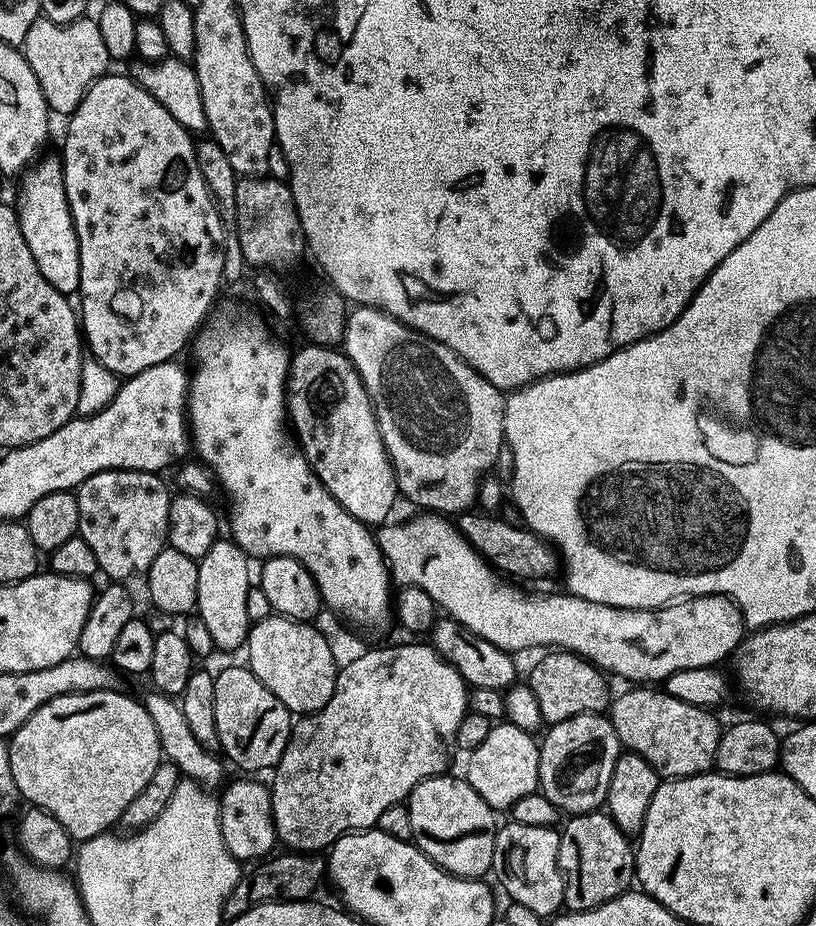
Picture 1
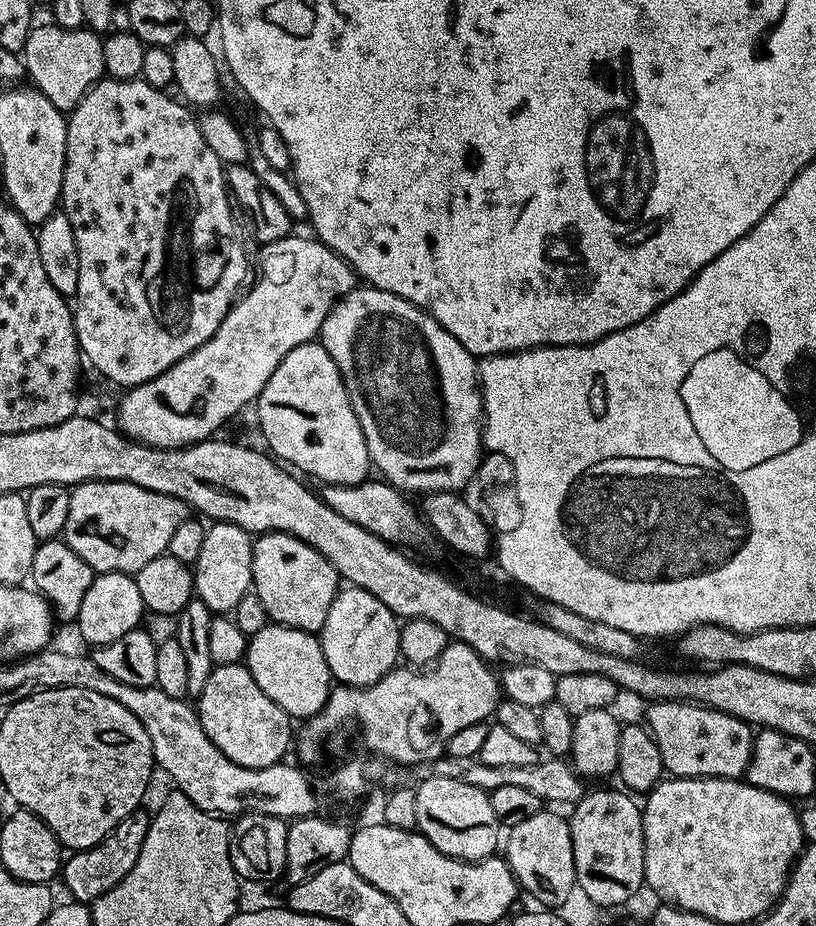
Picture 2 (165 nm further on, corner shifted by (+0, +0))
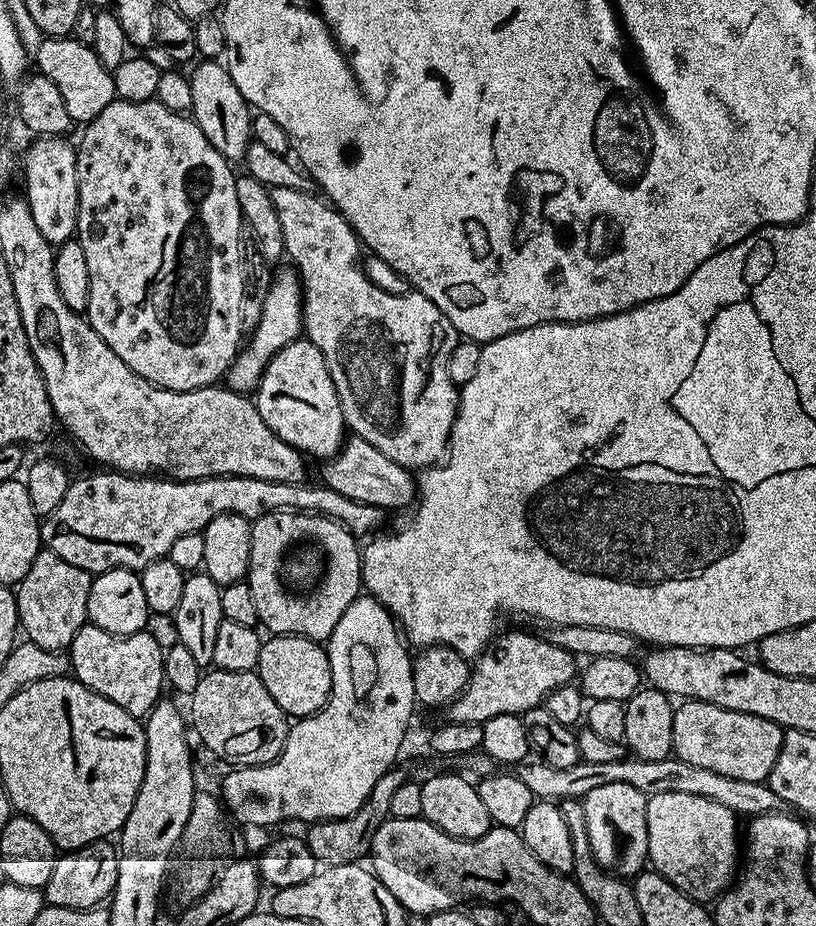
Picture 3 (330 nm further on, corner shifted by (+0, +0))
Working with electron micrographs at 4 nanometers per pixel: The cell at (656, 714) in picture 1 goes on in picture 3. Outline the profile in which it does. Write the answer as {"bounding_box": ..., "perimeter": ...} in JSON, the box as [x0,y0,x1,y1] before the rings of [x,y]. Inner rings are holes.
{"bounding_box":[672,700,785,783],"perimeter":[[[684,700],[674,711],[674,742],[672,751],[677,760],[690,762],[690,766],[702,766],[702,770],[714,770],[726,778],[742,778],[746,782],[765,783],[778,762],[778,750],[782,750],[785,729],[770,722],[770,718],[758,718],[754,714],[742,714],[738,710],[726,710],[701,700]]]}

